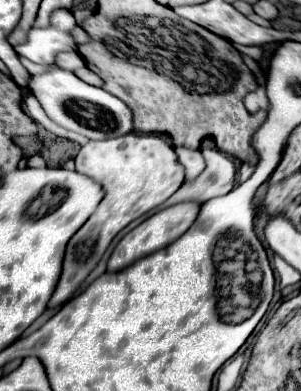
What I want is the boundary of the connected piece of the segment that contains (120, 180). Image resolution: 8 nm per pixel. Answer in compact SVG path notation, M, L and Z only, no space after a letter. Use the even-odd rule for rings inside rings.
M127 133L105 141L89 141L75 157L75 169L97 181L103 187L105 197L93 217L89 217L81 231L71 237L65 251L63 273L49 307L65 303L73 295L77 285L81 285L81 281L95 269L111 239L123 227L147 211L163 205L185 181L185 167L179 161L173 145L169 145L169 141L161 139L159 135L143 133Z

